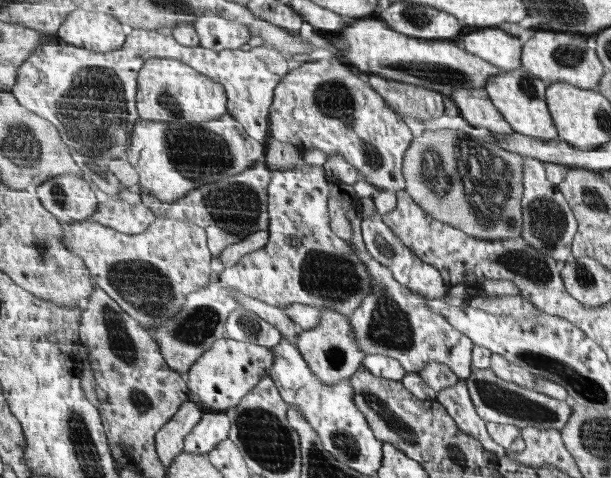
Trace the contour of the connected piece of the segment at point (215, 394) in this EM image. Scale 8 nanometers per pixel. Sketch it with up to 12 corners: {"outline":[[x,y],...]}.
{"outline":[[219,339],[187,376],[190,399],[225,412],[275,364],[273,348]]}

